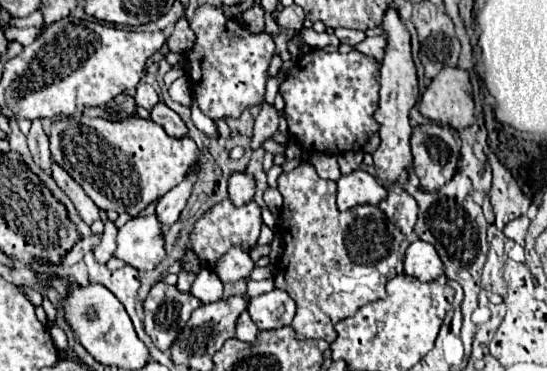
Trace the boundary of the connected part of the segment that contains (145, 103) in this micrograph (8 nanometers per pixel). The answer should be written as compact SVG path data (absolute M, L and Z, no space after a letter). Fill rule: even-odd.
M139 84L137 86L137 94L135 94L135 102L151 112L153 106L159 102L159 96L157 96L157 92L149 84Z

